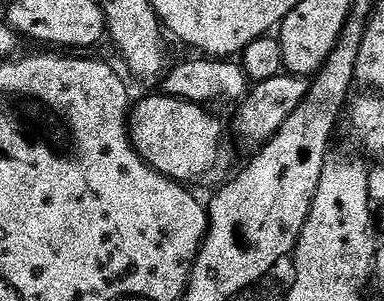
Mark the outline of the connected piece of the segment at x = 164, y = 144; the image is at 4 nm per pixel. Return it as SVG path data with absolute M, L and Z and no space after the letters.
M164 94L149 96L146 100L139 101L138 104L136 101L132 105L129 117L129 137L133 140L133 149L160 176L168 176L171 180L178 182L190 182L189 180L224 181L226 179L225 171L229 168L229 152L225 149L225 128L221 125L220 118L212 116L209 111L208 107Z

